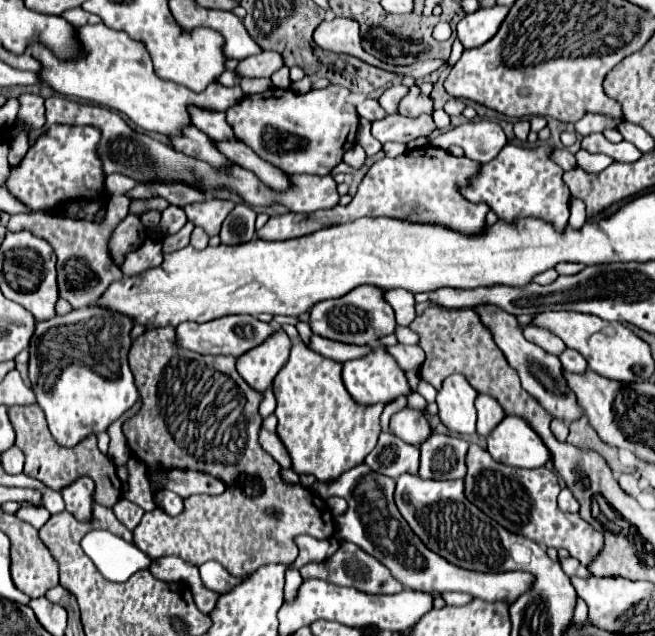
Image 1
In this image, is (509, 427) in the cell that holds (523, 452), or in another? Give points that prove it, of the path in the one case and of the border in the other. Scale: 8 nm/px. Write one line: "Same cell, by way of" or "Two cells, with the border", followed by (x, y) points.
Same cell, by way of (520, 438)

